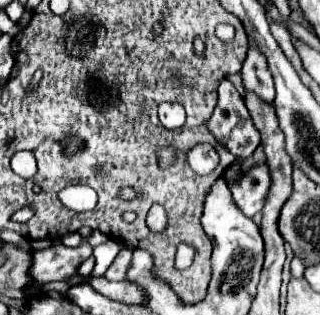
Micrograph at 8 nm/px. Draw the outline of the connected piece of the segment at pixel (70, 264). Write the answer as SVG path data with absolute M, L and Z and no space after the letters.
M55 240L47 250L33 252L33 266L31 266L31 280L33 288L41 288L53 280L65 280L77 274L81 262L91 256L91 248L81 244L79 248L67 248L61 240Z

